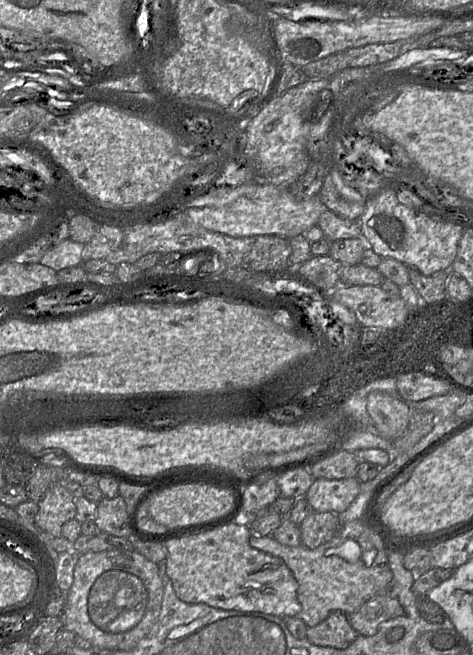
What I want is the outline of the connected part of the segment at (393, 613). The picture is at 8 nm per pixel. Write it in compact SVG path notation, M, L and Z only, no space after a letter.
M389 589L388 592L369 599L356 612L346 615L350 625L359 635L373 636L382 622L403 614L403 607Z

